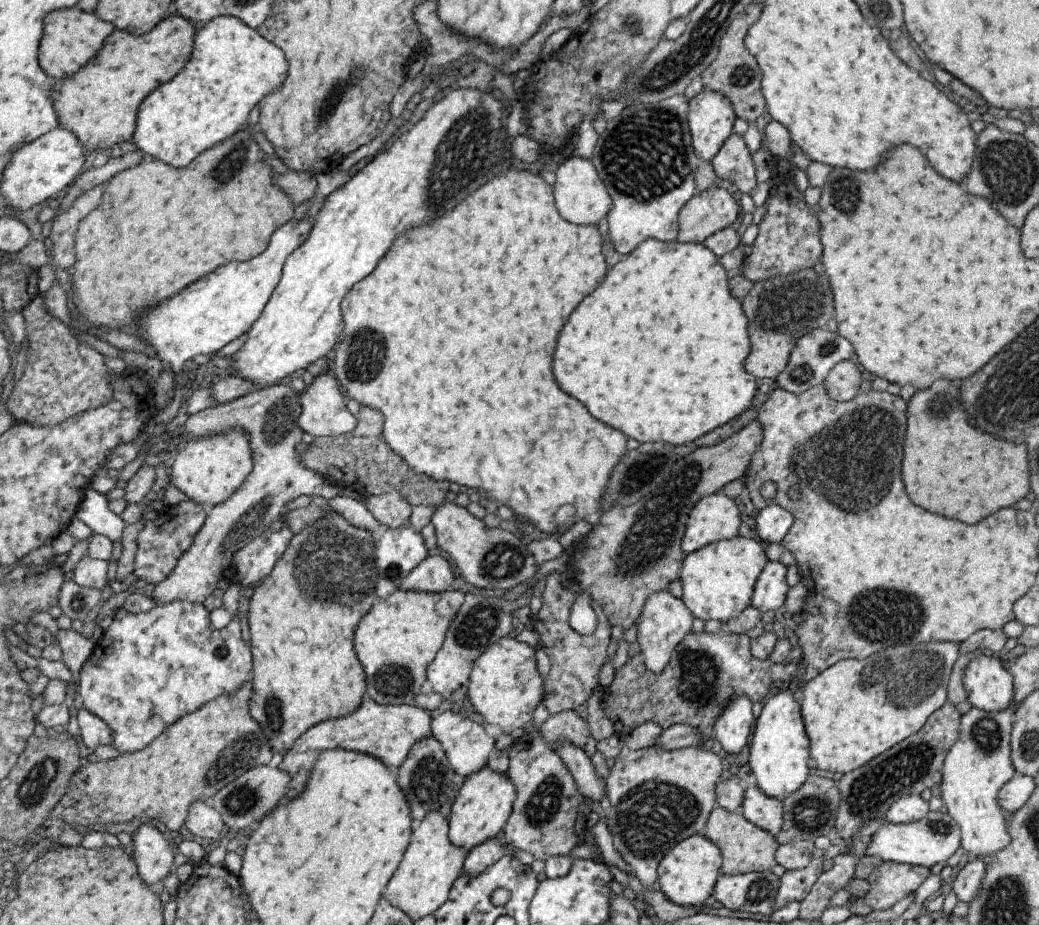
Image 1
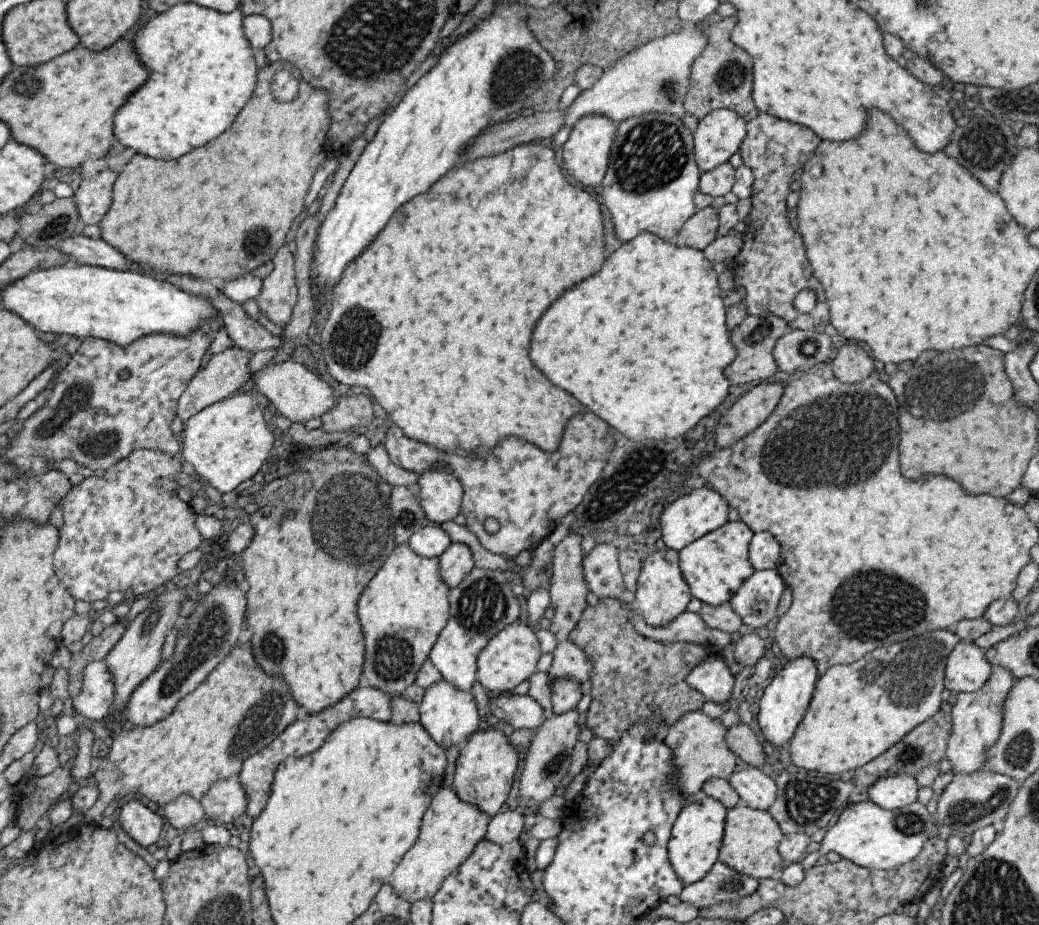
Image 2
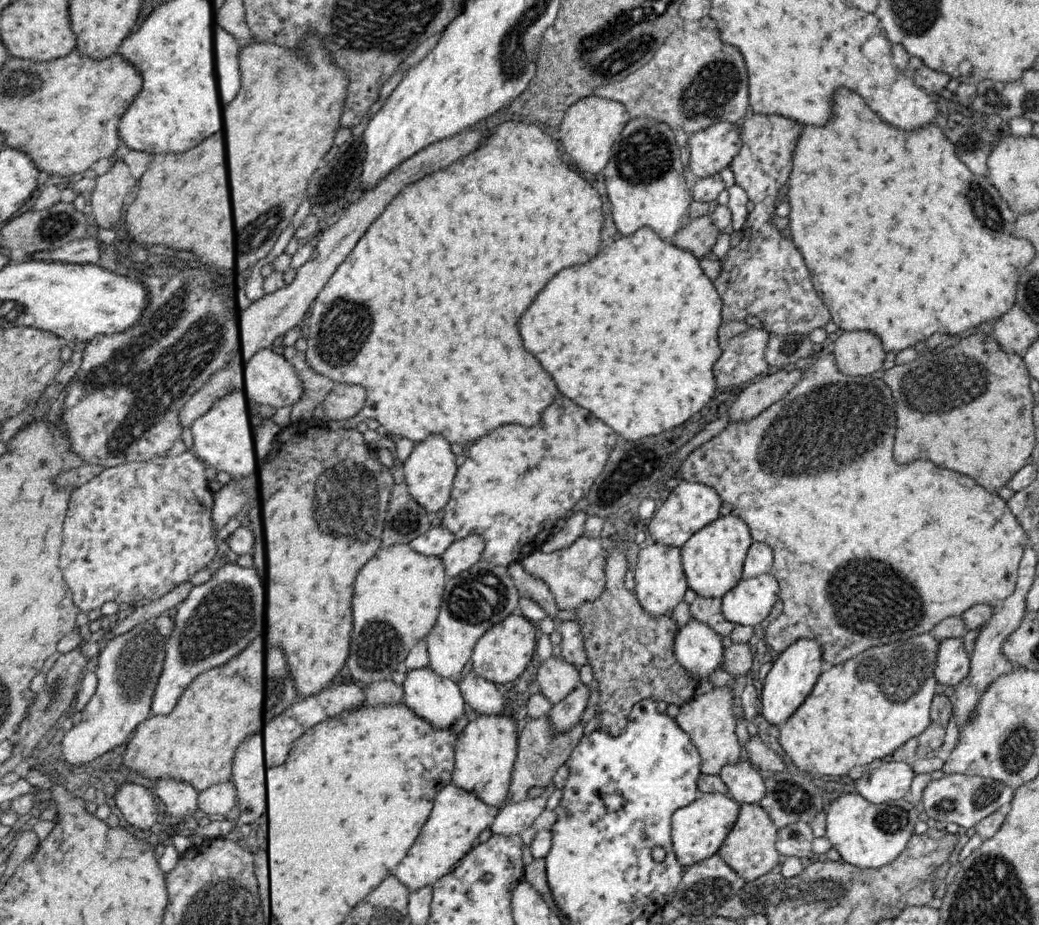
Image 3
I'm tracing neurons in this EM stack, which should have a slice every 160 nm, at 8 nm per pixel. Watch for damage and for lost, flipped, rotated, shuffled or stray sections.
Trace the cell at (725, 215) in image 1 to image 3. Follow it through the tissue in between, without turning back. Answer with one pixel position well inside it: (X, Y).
(699, 238)

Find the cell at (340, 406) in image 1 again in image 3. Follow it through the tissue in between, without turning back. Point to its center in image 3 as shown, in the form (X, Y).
(269, 380)

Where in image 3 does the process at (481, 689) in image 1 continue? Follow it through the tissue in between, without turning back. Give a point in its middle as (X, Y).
(500, 656)

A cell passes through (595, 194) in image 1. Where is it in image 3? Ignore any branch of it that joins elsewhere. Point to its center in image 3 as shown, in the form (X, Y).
(589, 127)

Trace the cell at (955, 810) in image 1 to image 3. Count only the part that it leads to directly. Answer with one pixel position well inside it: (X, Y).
(987, 664)

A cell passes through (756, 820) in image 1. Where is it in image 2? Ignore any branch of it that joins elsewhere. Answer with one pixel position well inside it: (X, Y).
(756, 790)

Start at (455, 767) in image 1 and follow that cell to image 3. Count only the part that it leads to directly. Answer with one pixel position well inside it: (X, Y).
(438, 700)

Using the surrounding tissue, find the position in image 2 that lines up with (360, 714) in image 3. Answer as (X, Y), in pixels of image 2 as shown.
(367, 714)

